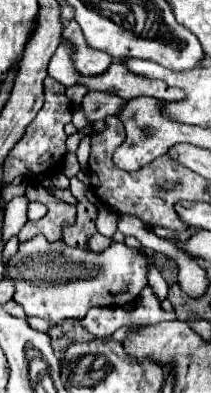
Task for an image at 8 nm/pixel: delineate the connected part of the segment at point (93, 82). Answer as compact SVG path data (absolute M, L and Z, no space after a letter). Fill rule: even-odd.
M114 62L106 70L106 74L88 76L88 78L80 76L80 84L86 84L90 90L112 92L124 100L138 98L138 96L152 96L164 102L184 100L184 90L170 88L166 82L160 82L160 80L140 78L138 74L132 74L132 70L128 70L124 64L118 64L118 62Z

